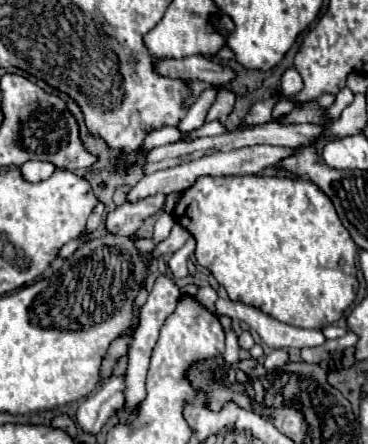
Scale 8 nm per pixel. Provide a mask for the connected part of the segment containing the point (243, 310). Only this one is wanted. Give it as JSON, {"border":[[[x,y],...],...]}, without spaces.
{"border":[[[219,298],[215,306],[217,306],[217,314],[225,314],[233,320],[241,320],[251,328],[255,328],[259,336],[265,340],[265,344],[271,348],[287,348],[287,346],[313,348],[325,342],[321,330],[305,330],[305,328],[293,328],[289,324],[281,324],[279,320],[265,316],[261,310],[253,306],[233,304],[231,300],[223,300],[223,298]]]}

